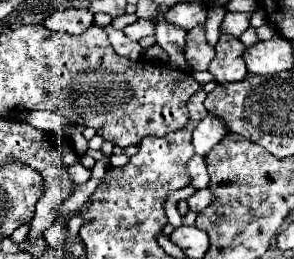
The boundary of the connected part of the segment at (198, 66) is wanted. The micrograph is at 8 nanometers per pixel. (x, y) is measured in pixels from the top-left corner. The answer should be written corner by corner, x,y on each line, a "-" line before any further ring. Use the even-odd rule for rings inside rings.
196,26
186,34
186,60
192,70
206,70
214,58
214,46
204,36
204,26

